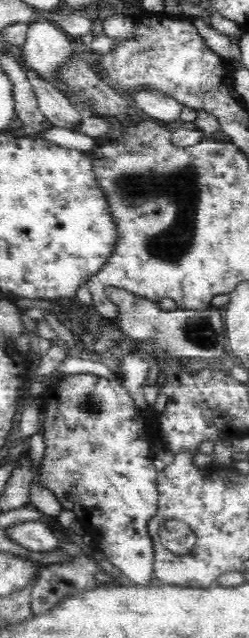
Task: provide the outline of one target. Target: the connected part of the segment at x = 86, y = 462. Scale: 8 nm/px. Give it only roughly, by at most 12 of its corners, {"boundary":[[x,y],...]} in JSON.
{"boundary":[[129,391],[44,395],[36,480],[90,551],[147,585],[159,439]]}

